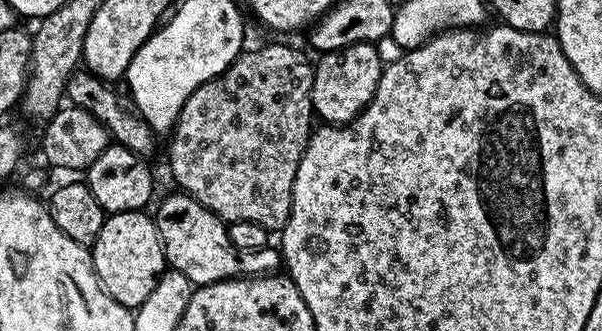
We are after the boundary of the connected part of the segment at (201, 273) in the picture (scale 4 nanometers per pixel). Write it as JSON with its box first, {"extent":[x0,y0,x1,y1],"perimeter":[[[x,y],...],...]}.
{"extent":[152,192,283,287],"perimeter":[[[185,192],[173,193],[174,194],[168,195],[167,198],[159,204],[158,211],[153,211],[152,217],[154,220],[154,226],[158,229],[158,235],[160,236],[160,240],[162,241],[162,251],[164,252],[164,256],[166,257],[167,267],[169,267],[169,269],[171,270],[175,270],[176,272],[180,272],[195,287],[207,286],[208,284],[212,284],[213,282],[223,282],[224,280],[228,280],[229,278],[245,278],[247,276],[253,276],[256,274],[269,274],[271,272],[277,271],[279,267],[283,265],[281,253],[279,253],[279,251],[275,249],[273,245],[268,245],[264,248],[260,248],[259,250],[253,250],[252,252],[237,250],[230,242],[230,237],[228,236],[228,232],[226,231],[227,223],[223,222],[222,219],[216,217],[216,215],[214,215],[208,208],[204,208],[204,204],[200,204],[199,202],[197,202],[191,194],[187,194]]]}

